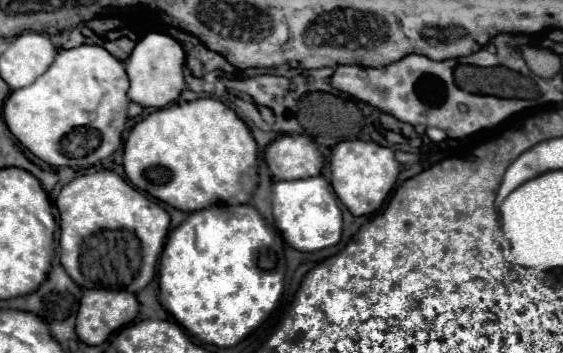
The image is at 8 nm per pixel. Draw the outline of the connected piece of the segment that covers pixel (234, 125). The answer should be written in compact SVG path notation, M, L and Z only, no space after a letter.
M214 98L180 102L140 120L124 143L123 165L128 180L142 192L172 208L192 212L214 202L248 202L256 188L256 142L234 110Z

